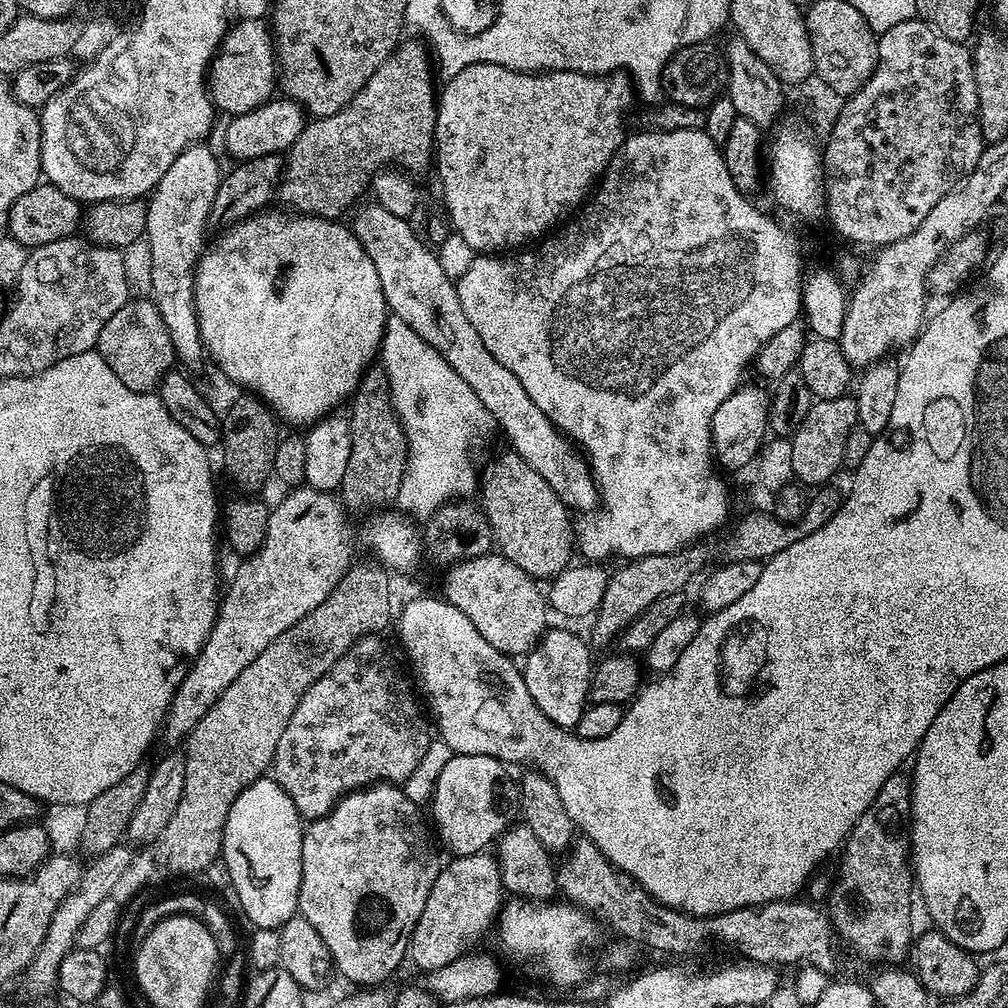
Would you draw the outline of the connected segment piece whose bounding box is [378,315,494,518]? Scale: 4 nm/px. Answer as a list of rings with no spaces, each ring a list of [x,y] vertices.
[[[397,316],[387,317],[378,364],[388,380],[388,396],[408,450],[395,507],[409,517],[427,518],[444,504],[471,497],[468,495],[478,488],[476,455],[491,438],[492,428],[494,432],[492,415],[482,406],[478,394],[458,378],[438,350],[422,342]]]

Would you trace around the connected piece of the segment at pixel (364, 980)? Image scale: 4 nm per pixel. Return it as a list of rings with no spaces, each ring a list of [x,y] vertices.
[[[381,782],[379,784],[369,784],[366,788],[360,788],[356,792],[350,792],[348,795],[343,796],[340,801],[331,808],[327,814],[325,814],[322,818],[318,818],[317,820],[311,821],[305,827],[304,837],[302,838],[302,882],[300,883],[300,907],[298,909],[299,915],[304,916],[306,918],[306,922],[310,922],[310,926],[314,926],[314,930],[318,930],[318,935],[322,937],[322,942],[326,942],[326,946],[330,950],[330,954],[332,955],[332,963],[334,965],[335,971],[337,973],[340,972],[345,976],[346,979],[349,980],[350,985],[352,986],[375,986],[375,985],[383,985],[385,982],[391,981],[391,976],[395,974],[396,967],[399,966],[400,963],[405,963],[406,957],[408,955],[408,943],[410,942],[410,938],[412,937],[412,931],[414,930],[414,926],[418,922],[419,916],[422,915],[422,906],[426,906],[426,898],[430,898],[430,886],[434,886],[434,878],[438,878],[438,874],[440,873],[442,867],[442,859],[440,860],[440,856],[436,853],[436,848],[432,845],[432,838],[434,840],[433,833],[430,831],[428,833],[428,828],[424,825],[424,816],[420,813],[419,803],[415,799],[410,796],[407,796],[403,790],[403,787],[389,784],[387,782]]]

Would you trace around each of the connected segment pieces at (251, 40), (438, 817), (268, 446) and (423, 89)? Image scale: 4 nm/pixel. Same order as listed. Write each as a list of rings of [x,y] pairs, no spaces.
[[[237,19],[224,35],[207,73],[208,93],[215,107],[229,117],[241,116],[273,99],[278,88],[276,46],[264,20]]]
[[[460,753],[454,754],[442,768],[434,784],[430,802],[432,802],[432,814],[437,828],[435,831],[438,836],[440,834],[453,855],[469,856],[485,851],[511,825],[510,810],[514,808],[516,790],[506,771],[508,770],[503,761],[494,759],[490,755],[462,755]]]
[[[240,394],[236,401],[222,412],[222,449],[224,468],[228,476],[244,494],[256,494],[260,487],[273,475],[276,445],[282,437],[278,417],[259,396]]]
[[[405,39],[397,44],[387,58],[370,74],[366,86],[354,94],[354,98],[338,114],[330,114],[305,123],[298,142],[286,153],[284,178],[278,189],[278,200],[285,209],[305,216],[321,216],[324,220],[341,219],[340,215],[371,185],[377,172],[395,166],[408,174],[429,171],[436,139],[437,85],[432,85],[434,64],[430,52],[423,43]]]

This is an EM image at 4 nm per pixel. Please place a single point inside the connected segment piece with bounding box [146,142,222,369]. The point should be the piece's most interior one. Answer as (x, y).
(178, 208)

